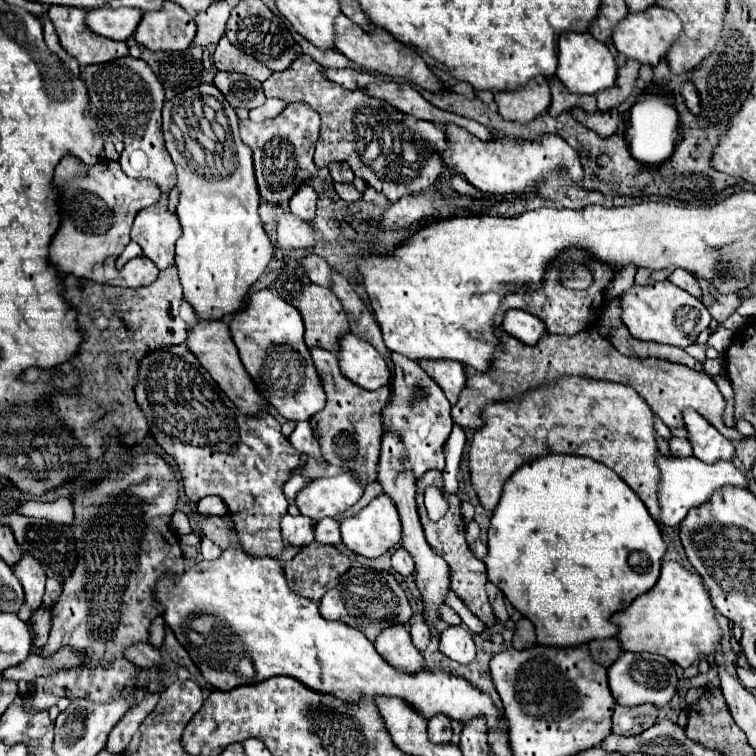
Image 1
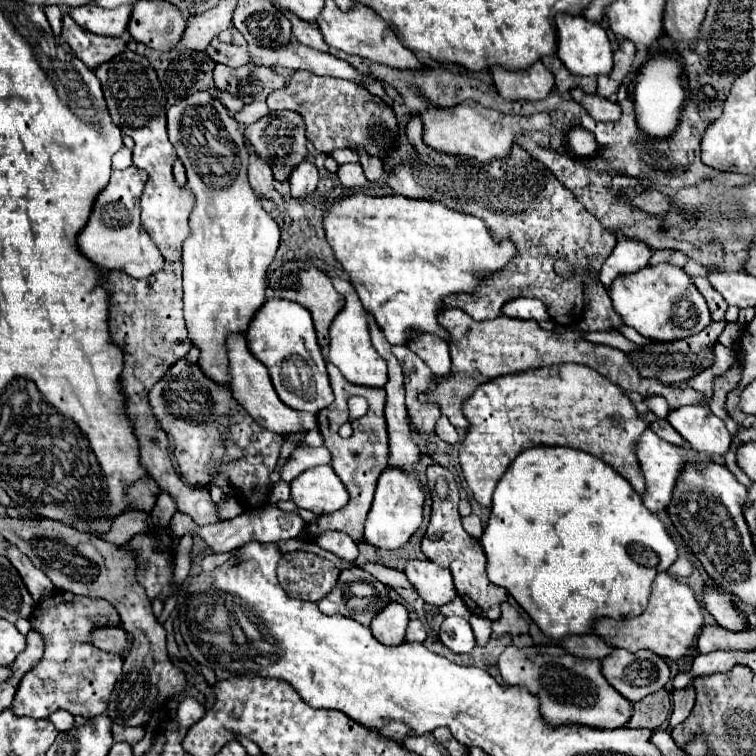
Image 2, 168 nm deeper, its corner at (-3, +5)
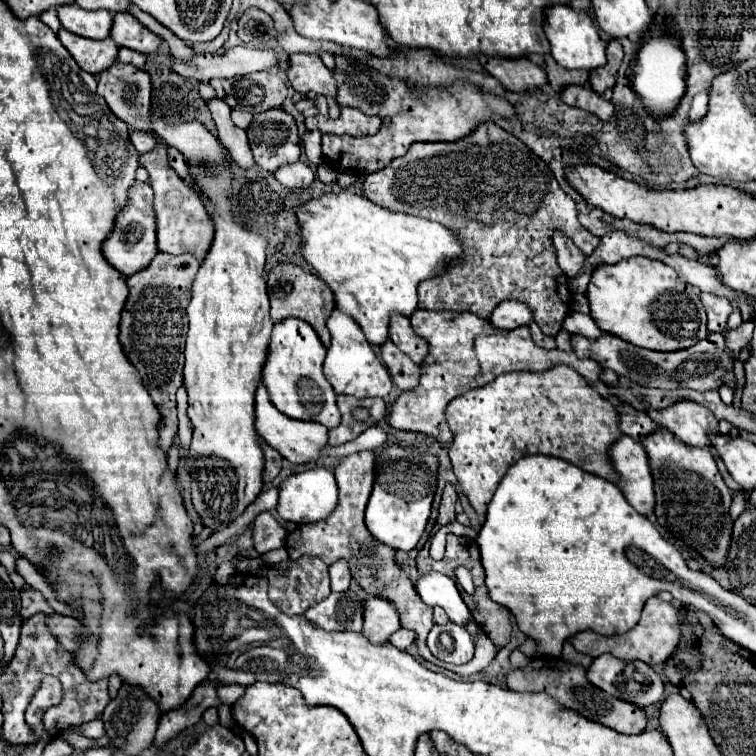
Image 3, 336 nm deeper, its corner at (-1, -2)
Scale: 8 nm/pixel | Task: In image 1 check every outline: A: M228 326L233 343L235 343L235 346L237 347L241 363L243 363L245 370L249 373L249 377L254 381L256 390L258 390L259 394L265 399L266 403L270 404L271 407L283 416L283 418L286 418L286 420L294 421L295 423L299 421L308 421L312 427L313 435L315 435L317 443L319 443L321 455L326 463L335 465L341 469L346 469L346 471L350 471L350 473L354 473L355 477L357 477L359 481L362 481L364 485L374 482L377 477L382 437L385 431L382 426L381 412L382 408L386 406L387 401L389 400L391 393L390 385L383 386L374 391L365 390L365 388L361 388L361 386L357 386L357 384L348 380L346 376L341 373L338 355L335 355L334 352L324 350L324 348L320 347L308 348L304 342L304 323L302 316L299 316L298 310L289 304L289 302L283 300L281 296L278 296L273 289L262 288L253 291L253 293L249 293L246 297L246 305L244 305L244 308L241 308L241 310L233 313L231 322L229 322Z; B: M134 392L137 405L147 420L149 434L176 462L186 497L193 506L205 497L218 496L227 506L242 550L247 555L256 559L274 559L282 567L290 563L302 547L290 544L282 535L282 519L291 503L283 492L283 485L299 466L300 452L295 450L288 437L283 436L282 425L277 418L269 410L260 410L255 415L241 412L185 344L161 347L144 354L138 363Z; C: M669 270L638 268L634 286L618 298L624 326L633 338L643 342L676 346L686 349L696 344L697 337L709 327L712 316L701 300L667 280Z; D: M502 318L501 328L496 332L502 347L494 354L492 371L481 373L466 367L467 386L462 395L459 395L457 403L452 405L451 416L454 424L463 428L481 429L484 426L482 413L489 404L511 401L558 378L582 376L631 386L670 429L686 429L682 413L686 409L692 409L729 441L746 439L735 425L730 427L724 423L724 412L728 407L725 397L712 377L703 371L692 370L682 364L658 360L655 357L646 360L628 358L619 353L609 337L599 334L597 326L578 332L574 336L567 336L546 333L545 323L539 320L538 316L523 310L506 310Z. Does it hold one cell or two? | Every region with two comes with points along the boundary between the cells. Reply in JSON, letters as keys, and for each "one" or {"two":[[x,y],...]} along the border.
{"A":{"two":[[310,349],[310,358],[319,383],[322,386],[325,403],[307,420]]},"B":"one","C":{"two":[[666,279],[654,281],[648,285],[634,285]]},"D":{"two":[[500,329],[529,345],[536,344],[546,333]]}}

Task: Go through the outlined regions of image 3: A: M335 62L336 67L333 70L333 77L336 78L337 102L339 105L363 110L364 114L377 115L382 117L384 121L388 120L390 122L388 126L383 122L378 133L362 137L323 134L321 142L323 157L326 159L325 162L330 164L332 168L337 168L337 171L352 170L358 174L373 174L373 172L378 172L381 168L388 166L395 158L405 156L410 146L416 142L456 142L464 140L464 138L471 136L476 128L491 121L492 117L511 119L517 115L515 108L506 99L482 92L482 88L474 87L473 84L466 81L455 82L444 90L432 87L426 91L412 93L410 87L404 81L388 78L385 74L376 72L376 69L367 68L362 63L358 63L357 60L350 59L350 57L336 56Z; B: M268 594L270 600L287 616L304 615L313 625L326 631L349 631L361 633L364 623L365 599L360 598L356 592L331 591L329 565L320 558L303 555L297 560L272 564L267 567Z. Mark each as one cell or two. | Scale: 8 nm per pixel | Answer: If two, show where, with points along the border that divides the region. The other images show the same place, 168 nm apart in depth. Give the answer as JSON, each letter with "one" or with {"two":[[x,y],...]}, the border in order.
{"A":"one","B":{"two":[[331,591],[317,602],[304,614]]}}

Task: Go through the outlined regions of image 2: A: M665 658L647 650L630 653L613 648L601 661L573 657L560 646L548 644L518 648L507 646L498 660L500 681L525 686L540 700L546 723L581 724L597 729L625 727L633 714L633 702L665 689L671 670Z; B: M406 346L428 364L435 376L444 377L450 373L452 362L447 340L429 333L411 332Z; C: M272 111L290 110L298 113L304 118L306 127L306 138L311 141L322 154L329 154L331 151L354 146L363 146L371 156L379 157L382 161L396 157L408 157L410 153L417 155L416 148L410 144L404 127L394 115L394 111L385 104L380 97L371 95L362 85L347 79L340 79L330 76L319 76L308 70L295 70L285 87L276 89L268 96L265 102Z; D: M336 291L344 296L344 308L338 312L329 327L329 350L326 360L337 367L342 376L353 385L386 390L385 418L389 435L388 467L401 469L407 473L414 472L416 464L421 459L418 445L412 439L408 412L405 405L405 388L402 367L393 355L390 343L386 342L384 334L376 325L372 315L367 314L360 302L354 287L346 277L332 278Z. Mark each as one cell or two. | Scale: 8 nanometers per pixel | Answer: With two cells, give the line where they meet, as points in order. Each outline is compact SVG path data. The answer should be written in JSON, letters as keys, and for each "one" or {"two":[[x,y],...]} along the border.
{"A":{"two":[[601,661],[601,674],[624,697],[632,702]]},"B":"one","C":"one","D":{"two":[[368,314],[367,325],[371,344],[386,364],[387,378],[383,387]]}}

